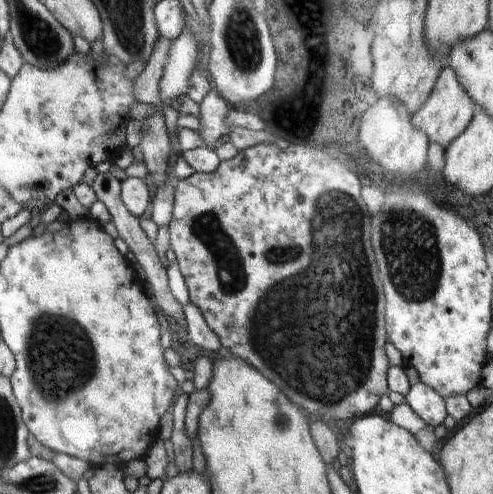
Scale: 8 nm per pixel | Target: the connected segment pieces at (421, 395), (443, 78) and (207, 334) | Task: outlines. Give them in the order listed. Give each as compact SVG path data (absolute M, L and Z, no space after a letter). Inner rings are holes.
M422 381L410 385L405 401L426 424L434 427L443 424L447 416L442 396L438 396L438 392L434 392L430 386L426 386Z
M450 67L443 68L428 102L414 114L412 121L417 125L418 130L422 130L427 137L430 137L430 142L439 144L446 150L469 127L476 112L476 106L466 89L462 88L457 72Z
M189 302L182 306L184 320L186 321L186 328L188 338L196 346L210 350L210 352L221 352L222 346L220 339L210 330L202 312L196 308L196 304Z

